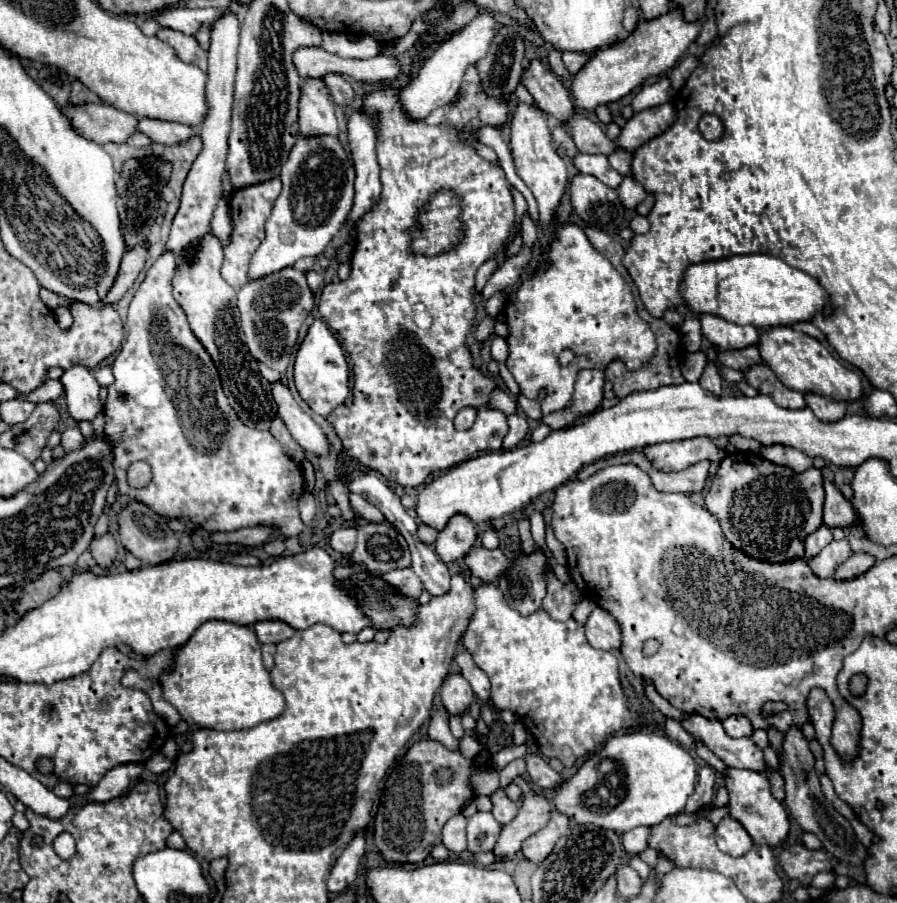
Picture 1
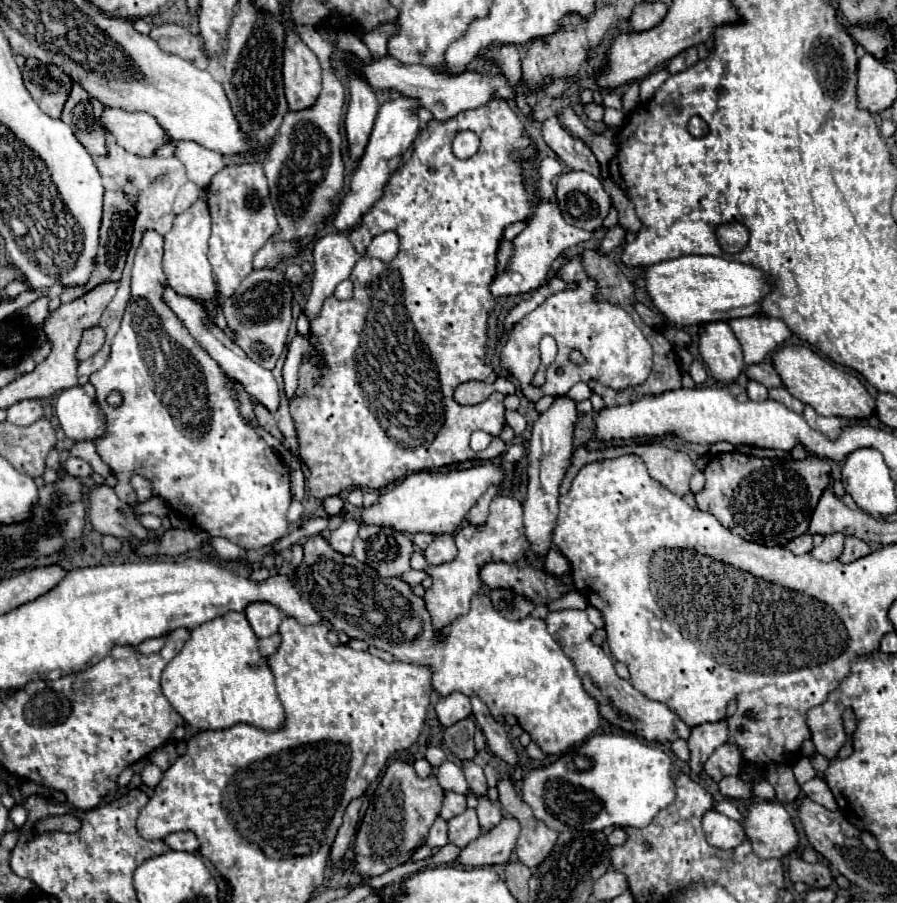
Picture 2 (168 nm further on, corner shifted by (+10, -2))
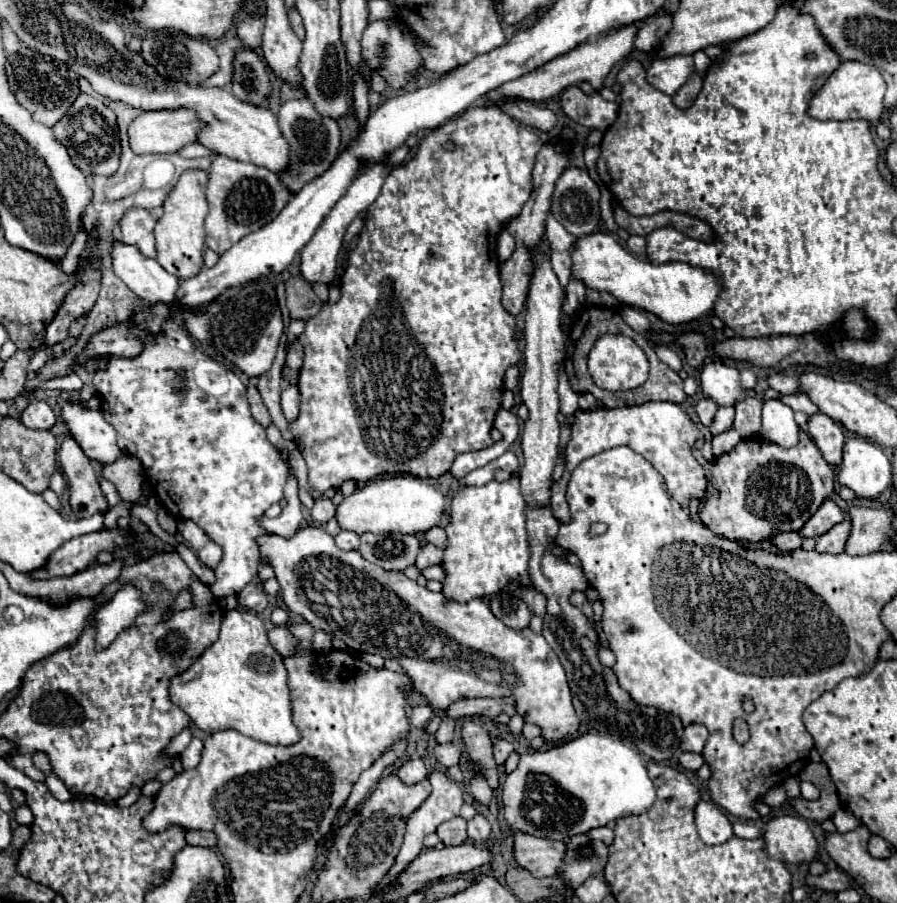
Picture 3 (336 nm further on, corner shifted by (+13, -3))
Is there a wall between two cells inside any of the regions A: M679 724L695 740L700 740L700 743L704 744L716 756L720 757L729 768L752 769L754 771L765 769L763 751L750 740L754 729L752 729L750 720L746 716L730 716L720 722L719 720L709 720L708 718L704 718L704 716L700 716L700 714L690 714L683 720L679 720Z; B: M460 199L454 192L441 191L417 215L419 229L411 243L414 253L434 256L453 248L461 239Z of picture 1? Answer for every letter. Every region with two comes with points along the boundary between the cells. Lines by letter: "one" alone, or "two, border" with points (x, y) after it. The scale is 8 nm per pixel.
A: two, border (721, 722), (723, 729), (732, 737), (749, 737)
B: one

